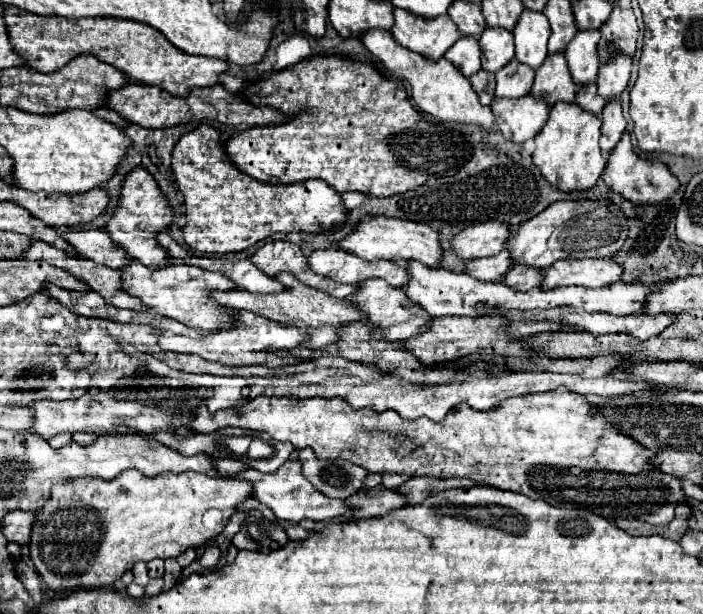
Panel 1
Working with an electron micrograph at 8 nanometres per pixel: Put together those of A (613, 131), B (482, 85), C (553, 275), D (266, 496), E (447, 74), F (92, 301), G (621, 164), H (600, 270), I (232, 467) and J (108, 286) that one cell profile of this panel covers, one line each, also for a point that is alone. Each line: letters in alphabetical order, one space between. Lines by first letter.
A
B
C H
D
E
F
G
I
J

